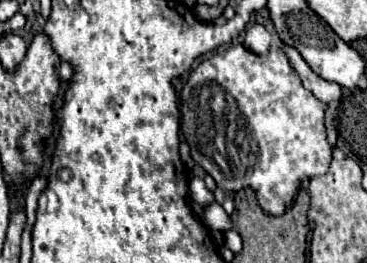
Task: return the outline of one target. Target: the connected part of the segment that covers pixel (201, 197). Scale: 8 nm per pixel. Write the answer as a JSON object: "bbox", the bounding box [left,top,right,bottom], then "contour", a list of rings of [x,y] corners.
{"bbox":[190,177,216,209],"contour":[[[194,177],[194,179],[190,181],[190,197],[192,197],[192,201],[198,203],[202,209],[210,207],[210,205],[216,201],[216,199],[214,199],[214,193],[204,187],[204,181],[202,181],[200,177]]]}

